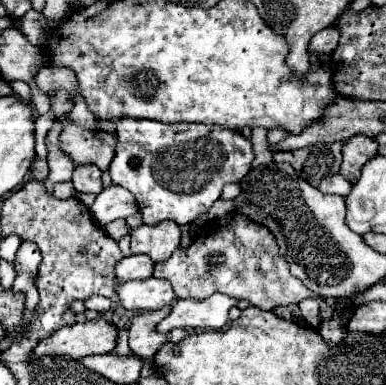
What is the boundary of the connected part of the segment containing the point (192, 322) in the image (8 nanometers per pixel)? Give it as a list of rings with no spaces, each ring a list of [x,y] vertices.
[[[211,294],[209,298],[203,298],[203,300],[197,300],[197,298],[185,298],[185,300],[177,300],[171,314],[157,326],[159,332],[171,332],[175,328],[185,328],[185,326],[191,326],[191,328],[213,328],[213,330],[219,330],[227,324],[227,312],[231,306],[237,306],[237,298],[231,298],[227,294]]]

